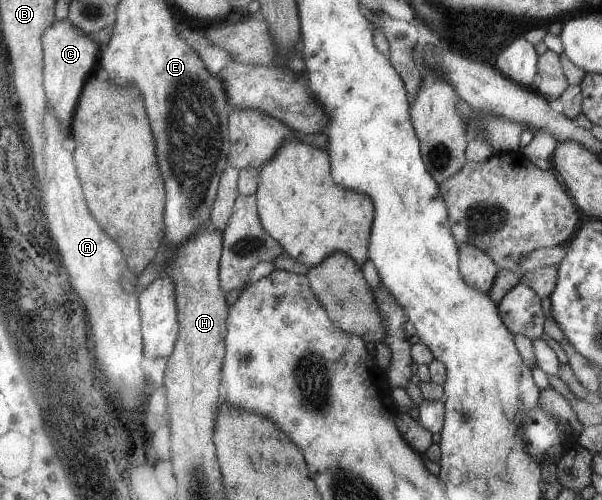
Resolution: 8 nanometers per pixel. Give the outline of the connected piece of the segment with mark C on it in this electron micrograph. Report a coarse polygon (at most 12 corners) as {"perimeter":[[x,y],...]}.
{"perimeter":[[70,19],[44,33],[45,95],[71,131],[101,48]]}

